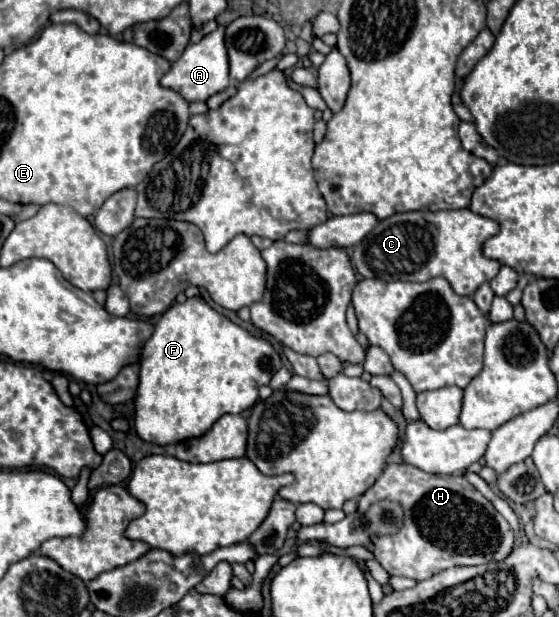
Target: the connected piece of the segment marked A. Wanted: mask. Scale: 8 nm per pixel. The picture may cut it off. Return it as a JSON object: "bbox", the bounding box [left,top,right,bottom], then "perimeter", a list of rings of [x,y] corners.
{"bbox":[160,25,232,103],"perimeter":[[[220,25],[214,33],[202,37],[198,43],[190,43],[188,49],[180,55],[180,59],[172,63],[170,71],[164,73],[164,77],[160,79],[160,85],[180,93],[188,103],[206,101],[214,93],[220,93],[228,85],[232,85],[228,77],[228,55],[226,55],[224,30],[225,27]]]}

